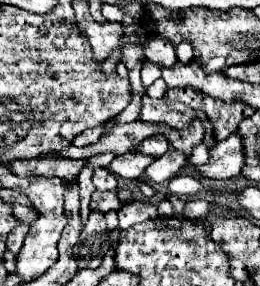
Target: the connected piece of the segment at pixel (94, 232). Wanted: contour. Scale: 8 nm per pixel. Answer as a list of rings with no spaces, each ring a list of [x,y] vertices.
[[[94,210],[74,246],[74,260],[78,264],[78,270],[98,268],[110,246],[112,242],[110,242],[110,232],[106,228],[104,214]]]

